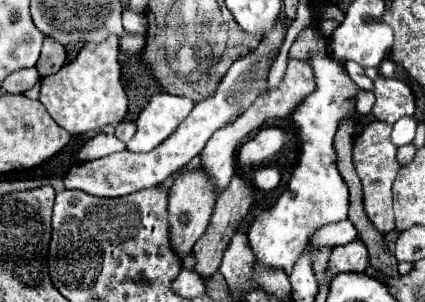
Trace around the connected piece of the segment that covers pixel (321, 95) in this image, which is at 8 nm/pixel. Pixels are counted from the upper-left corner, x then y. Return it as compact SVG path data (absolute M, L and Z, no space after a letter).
M307 27L295 39L289 51L295 59L307 59L315 71L317 89L309 95L291 114L291 120L298 131L301 142L301 159L295 167L287 189L279 195L273 207L261 209L247 229L249 247L255 255L255 265L265 269L281 269L285 275L291 275L291 267L299 261L299 255L307 251L311 235L327 225L347 219L349 211L349 191L343 177L337 171L337 153L333 147L333 137L339 123L355 113L355 87L353 79L347 75L345 67L331 59L327 53L327 39L317 33L315 27Z

